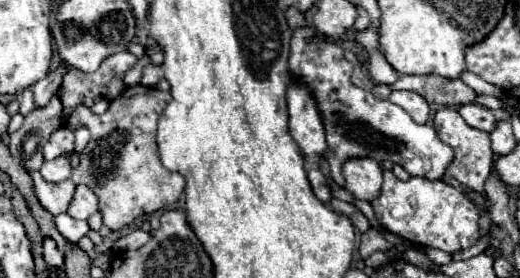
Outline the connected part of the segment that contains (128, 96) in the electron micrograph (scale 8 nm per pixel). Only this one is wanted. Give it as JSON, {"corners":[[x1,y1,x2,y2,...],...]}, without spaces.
{"corners":[[137,85,137,87,127,87,117,99,113,99,109,103,109,109,103,115,95,115,89,107,79,105,73,109,73,113,67,119,73,125,77,125,73,129,79,129,79,121,81,121,81,125,87,127,91,133,91,141,83,149,81,163,77,169,73,169,71,179,73,179,73,183,85,183,87,187,91,187,95,191,95,195,99,197,99,211,103,215,103,223,111,231,123,229,125,225,133,223,137,217,141,217,145,213,167,209,183,195,185,177,179,173,173,173,161,165,159,155,157,155,157,145,155,145,157,119,163,113,163,109,169,105,169,101,171,101,171,93,159,91,155,87]]}

